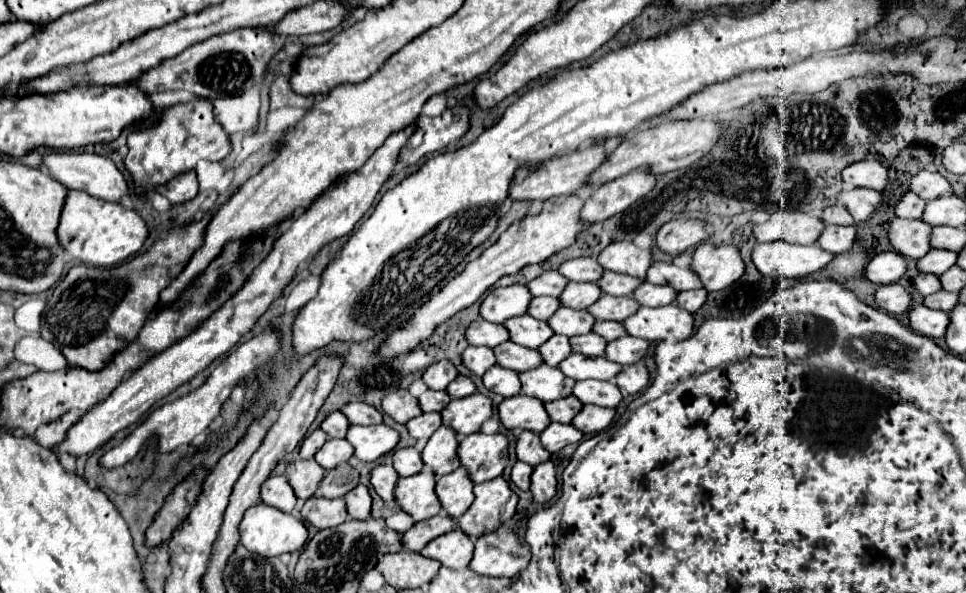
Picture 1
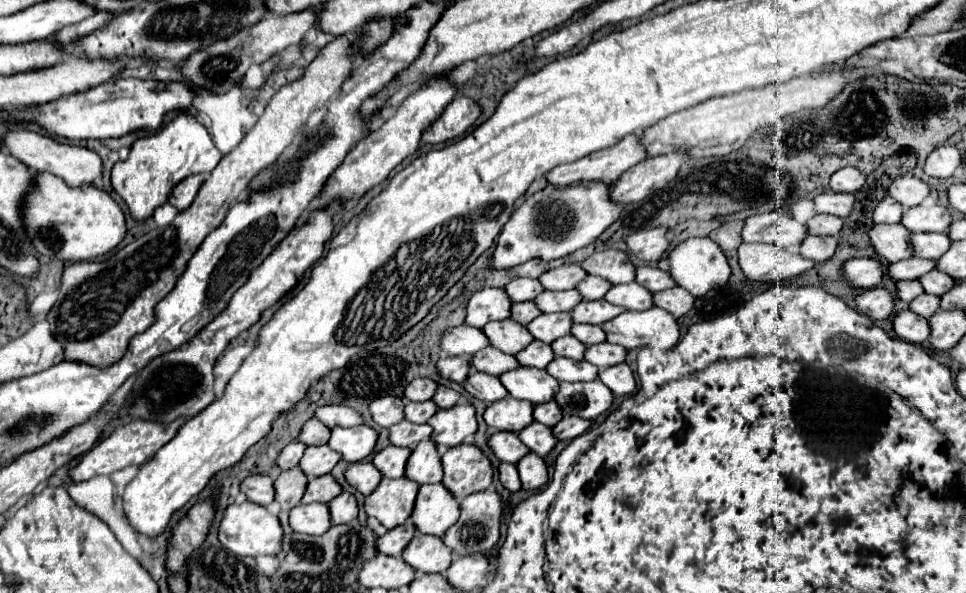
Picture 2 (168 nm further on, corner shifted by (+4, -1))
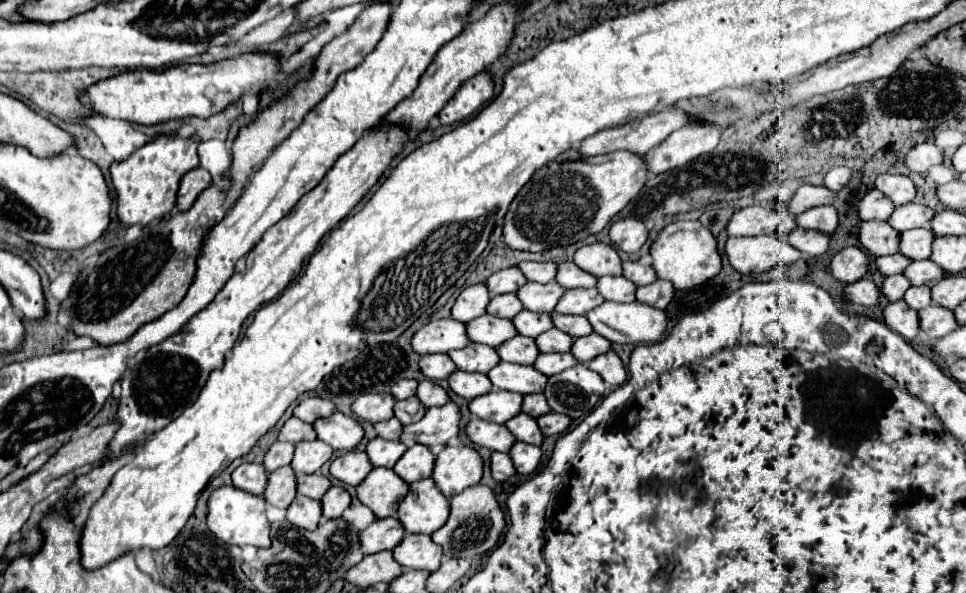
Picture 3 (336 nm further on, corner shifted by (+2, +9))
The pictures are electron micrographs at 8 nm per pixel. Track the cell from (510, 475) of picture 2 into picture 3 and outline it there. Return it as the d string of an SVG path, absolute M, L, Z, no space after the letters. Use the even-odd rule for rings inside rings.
M492 452L492 456L490 456L490 468L492 468L492 478L496 482L502 482L502 480L506 480L506 478L510 478L514 474L512 460L504 452Z

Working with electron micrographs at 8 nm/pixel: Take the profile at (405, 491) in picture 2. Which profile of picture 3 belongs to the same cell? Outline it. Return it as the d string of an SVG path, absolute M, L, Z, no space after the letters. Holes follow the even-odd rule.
M374 468L368 478L356 486L358 500L368 506L376 518L386 518L394 514L398 502L408 494L408 484L394 472Z

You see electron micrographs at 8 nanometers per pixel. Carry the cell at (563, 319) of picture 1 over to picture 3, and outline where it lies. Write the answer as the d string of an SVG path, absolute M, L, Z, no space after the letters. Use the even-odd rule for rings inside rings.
M530 310L518 312L512 318L512 324L514 324L518 334L528 336L528 338L536 338L538 334L542 334L542 332L552 328L550 314L536 314L536 312L530 312Z

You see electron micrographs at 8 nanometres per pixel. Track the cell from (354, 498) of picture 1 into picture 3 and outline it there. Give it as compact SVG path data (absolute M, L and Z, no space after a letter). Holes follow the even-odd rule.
M332 486L324 494L322 506L324 506L324 516L326 518L340 518L340 514L350 506L350 494L340 486Z

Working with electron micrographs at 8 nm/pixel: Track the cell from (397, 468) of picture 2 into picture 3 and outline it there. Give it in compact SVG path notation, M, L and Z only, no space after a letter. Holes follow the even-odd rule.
M374 438L366 446L366 454L368 454L372 466L384 466L384 468L392 468L404 452L406 452L406 446L396 440Z

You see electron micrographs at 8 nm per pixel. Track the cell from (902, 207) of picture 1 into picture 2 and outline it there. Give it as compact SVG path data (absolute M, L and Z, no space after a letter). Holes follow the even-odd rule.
M886 196L876 208L874 208L874 222L876 224L896 224L902 220L904 210L900 208L900 204L896 204L896 200L892 200L890 196Z

